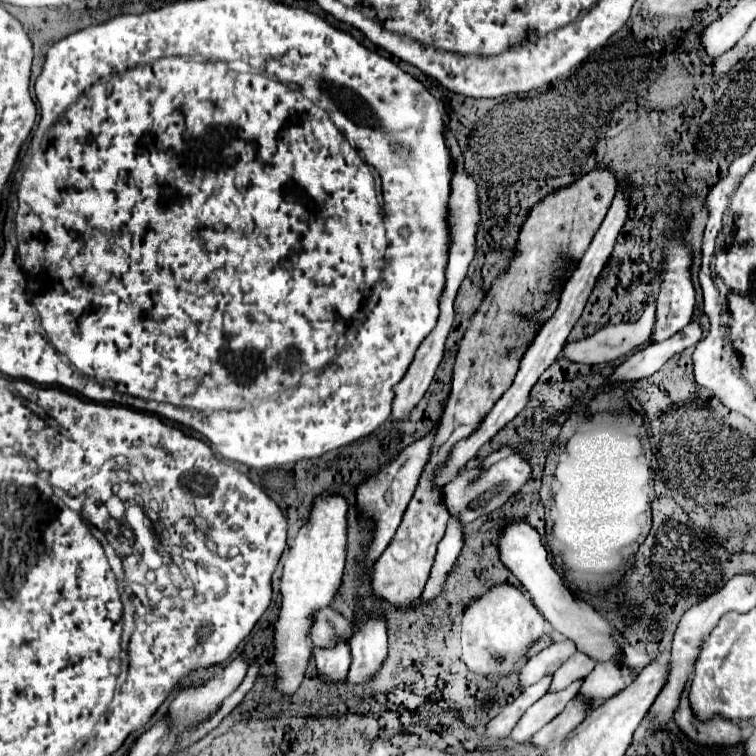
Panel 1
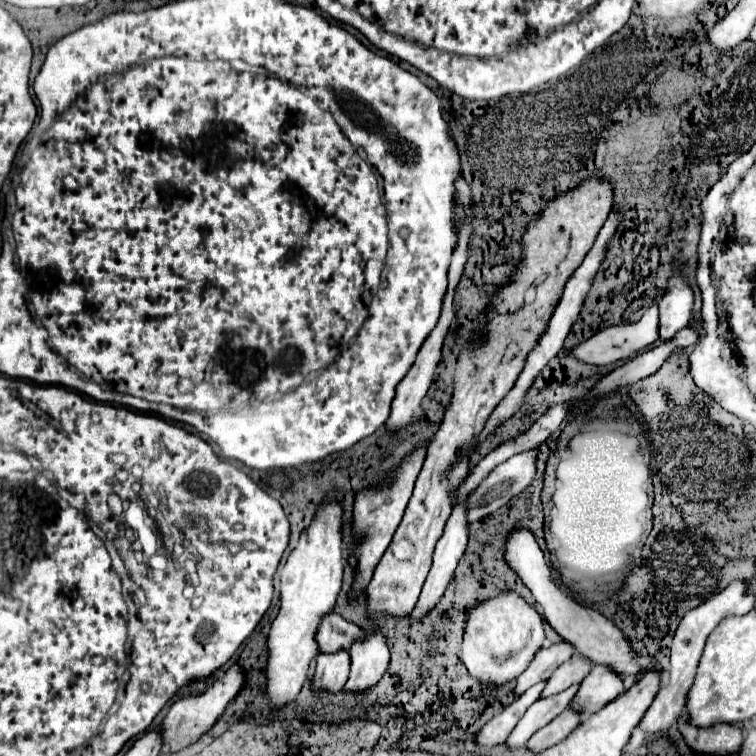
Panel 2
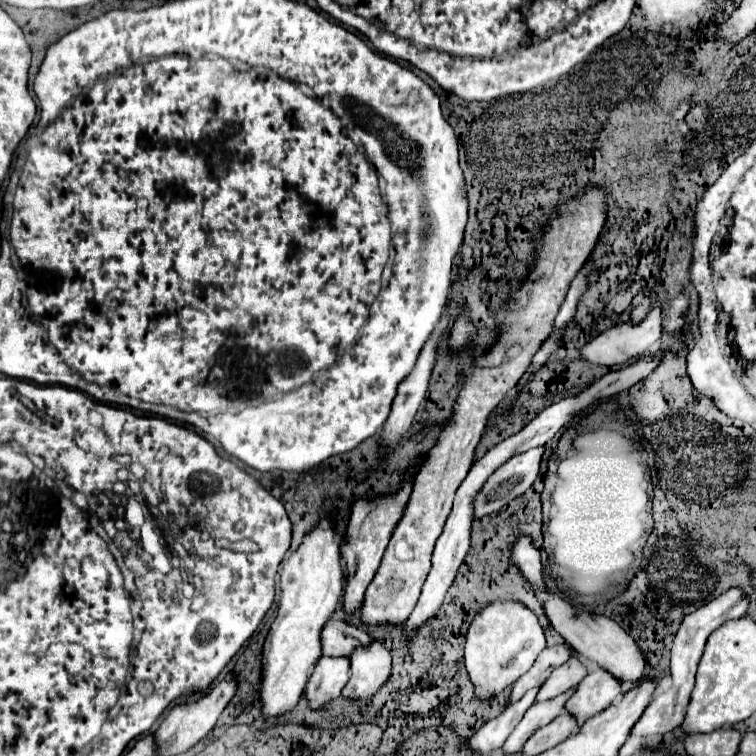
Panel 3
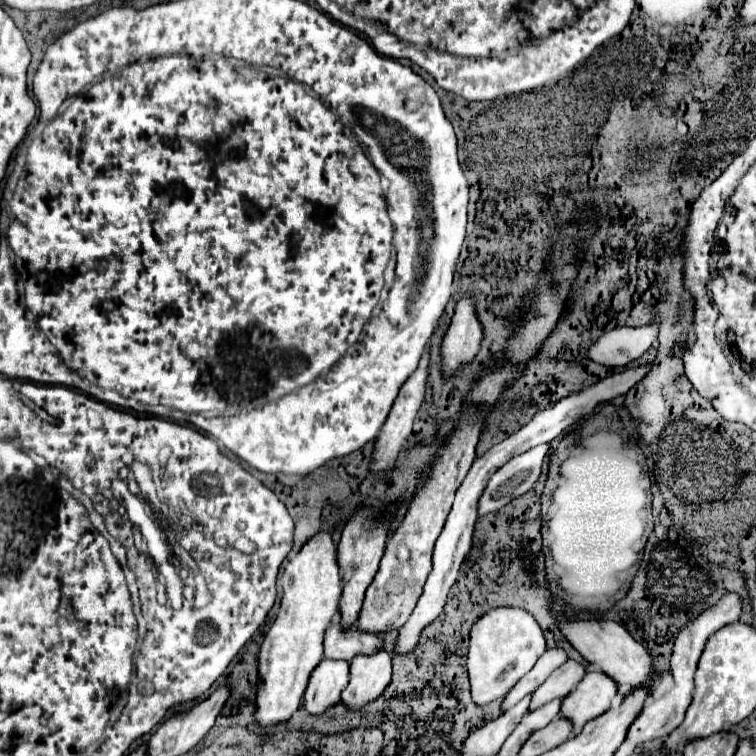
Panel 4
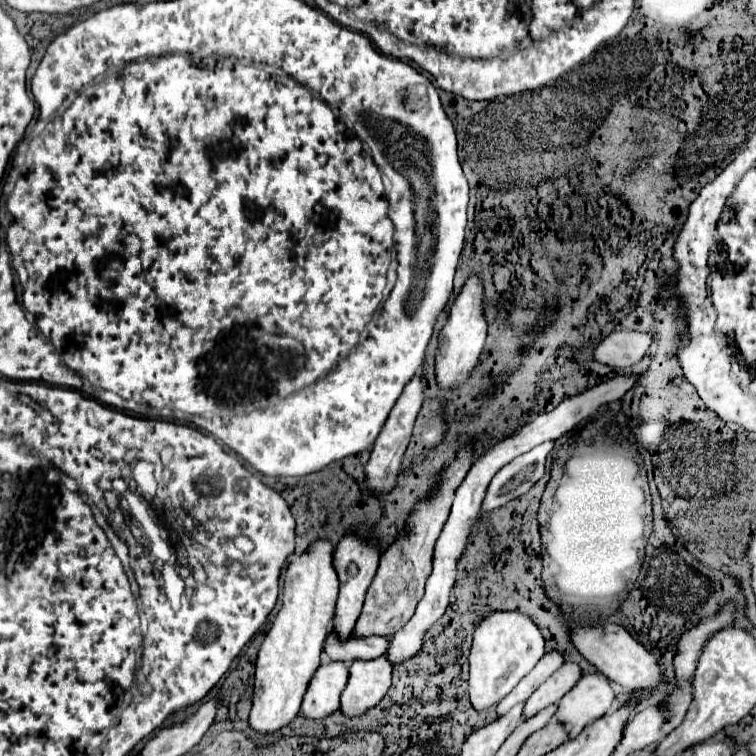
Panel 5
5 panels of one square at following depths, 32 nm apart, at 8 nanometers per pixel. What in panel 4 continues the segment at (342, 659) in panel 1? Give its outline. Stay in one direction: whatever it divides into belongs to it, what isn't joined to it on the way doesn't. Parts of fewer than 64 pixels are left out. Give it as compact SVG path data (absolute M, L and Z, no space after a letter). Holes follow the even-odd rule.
M324 658L314 668L304 694L304 706L310 714L324 714L340 700L340 694L348 684L348 668L350 664L346 660L330 658Z

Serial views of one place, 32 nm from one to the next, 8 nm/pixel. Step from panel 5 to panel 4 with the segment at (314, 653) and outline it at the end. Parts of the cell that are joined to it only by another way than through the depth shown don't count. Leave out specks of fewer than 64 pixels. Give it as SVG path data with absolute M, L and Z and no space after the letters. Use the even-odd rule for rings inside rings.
M320 530L312 538L308 538L306 544L300 548L300 552L294 554L284 564L280 610L260 650L260 666L258 666L260 682L258 682L258 696L256 696L256 722L260 726L274 728L280 722L288 722L288 718L298 710L312 668L316 668L316 664L322 660L324 628L328 628L332 616L338 612L340 596L342 596L342 580L340 580L340 568L336 560L336 542L330 532Z

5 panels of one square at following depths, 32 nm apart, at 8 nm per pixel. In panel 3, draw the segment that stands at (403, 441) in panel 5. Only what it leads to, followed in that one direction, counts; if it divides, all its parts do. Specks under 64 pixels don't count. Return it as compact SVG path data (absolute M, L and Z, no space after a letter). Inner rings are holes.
M446 304L446 310L444 310L442 318L440 318L438 326L434 328L432 336L430 336L428 342L424 344L424 348L422 348L422 352L420 352L420 356L418 356L418 360L416 360L414 370L412 370L412 372L406 376L406 380L398 386L396 400L392 402L392 410L390 410L390 416L388 416L386 424L384 424L384 432L382 432L384 444L396 446L396 444L402 440L402 436L410 430L410 426L412 426L412 422L414 422L414 414L416 414L420 402L422 402L424 396L426 396L428 382L430 382L430 376L432 376L432 368L434 368L434 362L436 362L436 348L438 348L438 344L440 344L440 340L442 340L442 334L444 334L444 330L446 330L448 322L450 322L450 314L448 314L448 304Z

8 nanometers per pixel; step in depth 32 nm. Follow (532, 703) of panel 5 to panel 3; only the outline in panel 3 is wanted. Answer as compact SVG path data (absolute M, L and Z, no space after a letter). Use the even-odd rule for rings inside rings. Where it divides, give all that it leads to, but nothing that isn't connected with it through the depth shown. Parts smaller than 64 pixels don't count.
M572 656L568 662L564 662L550 674L550 678L542 684L542 690L538 692L536 700L546 700L558 696L560 692L566 692L572 686L578 686L586 674L588 666L578 656Z

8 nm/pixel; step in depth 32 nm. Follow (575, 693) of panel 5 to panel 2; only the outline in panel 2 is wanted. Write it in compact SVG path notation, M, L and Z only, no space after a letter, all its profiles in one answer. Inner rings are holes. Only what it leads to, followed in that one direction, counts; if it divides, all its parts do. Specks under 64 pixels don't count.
M596 664L592 672L582 680L572 704L580 708L582 718L588 718L588 714L608 704L608 700L620 696L620 692L624 692L624 678L610 666Z

